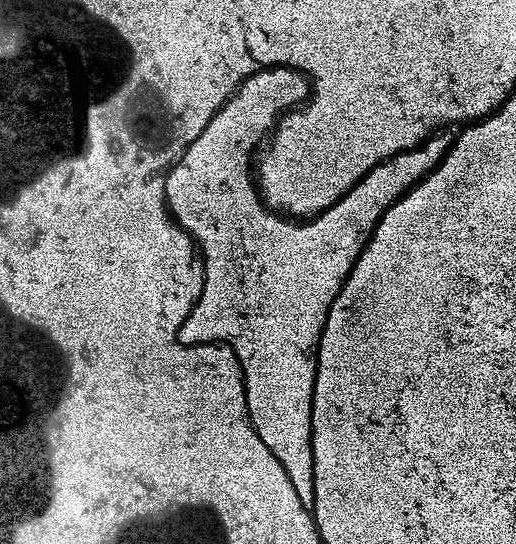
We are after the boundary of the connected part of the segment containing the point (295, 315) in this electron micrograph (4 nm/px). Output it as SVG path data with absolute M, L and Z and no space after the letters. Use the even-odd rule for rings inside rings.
M271 66L269 69L260 69L249 76L248 79L242 81L238 85L237 91L222 105L220 111L209 120L208 127L198 131L198 145L194 145L193 149L190 149L185 161L182 161L178 169L175 170L173 177L170 177L169 195L171 205L174 207L171 212L173 218L181 218L184 213L198 213L196 249L208 251L208 272L210 272L208 295L202 297L202 304L196 306L193 316L190 316L189 321L186 321L186 329L182 329L182 337L226 337L226 341L234 341L234 345L238 345L238 353L242 353L242 365L248 367L250 410L256 411L256 421L253 425L258 424L258 433L266 436L266 441L272 443L274 454L277 457L282 457L280 467L284 467L284 471L292 483L292 491L296 491L296 495L300 495L300 503L304 503L304 507L310 510L312 507L314 460L312 459L310 441L306 439L307 433L310 433L310 425L306 423L306 402L310 401L310 377L314 377L314 357L310 357L310 349L314 349L314 337L318 337L318 325L322 325L322 313L326 313L326 305L330 305L330 297L334 297L342 290L346 276L352 271L356 259L362 253L362 248L366 246L367 239L370 238L370 232L375 229L375 225L383 217L384 211L442 161L443 155L449 151L452 142L454 142L455 134L448 129L439 130L433 137L430 137L429 140L421 143L418 147L390 156L387 160L377 164L372 171L368 171L368 174L362 176L359 183L354 184L336 203L332 203L332 207L328 207L316 217L301 219L297 225L290 225L285 221L279 221L277 217L270 216L270 213L266 213L265 209L262 209L261 205L258 204L258 198L254 196L256 190L253 190L250 187L250 181L247 181L247 154L253 148L254 141L265 138L275 128L282 113L303 104L309 98L309 93L310 82L306 74L298 69L286 66ZM274 357L294 357L294 361L274 361Z

